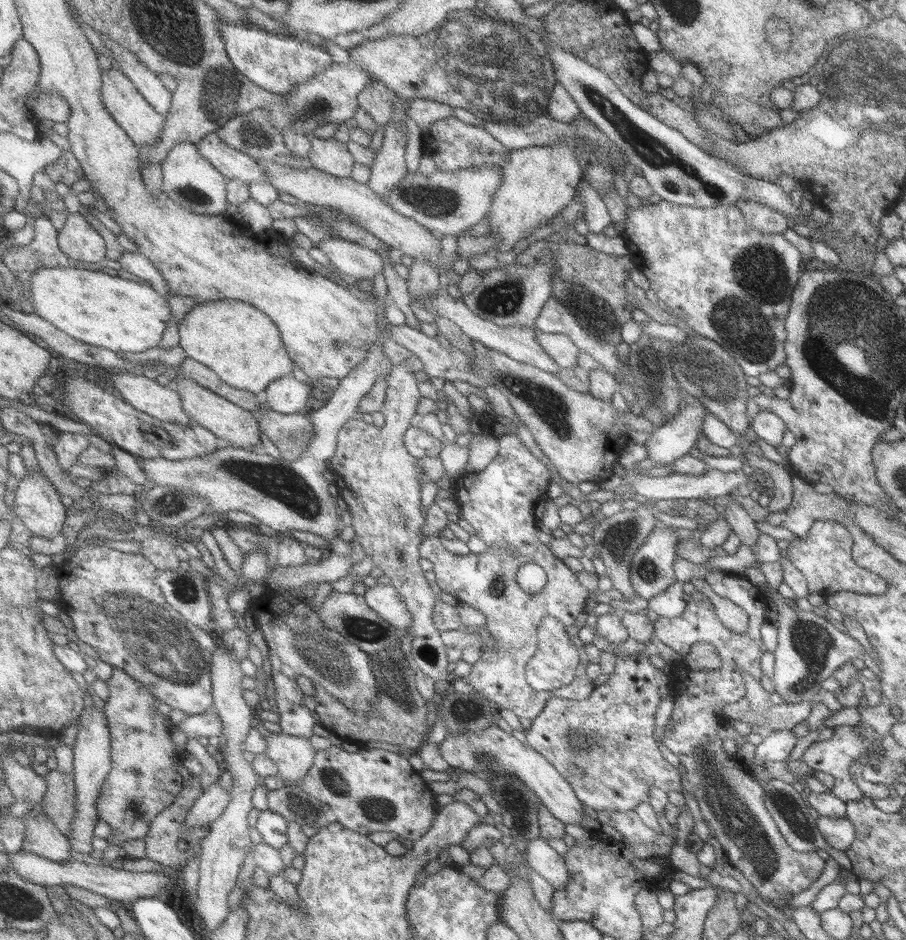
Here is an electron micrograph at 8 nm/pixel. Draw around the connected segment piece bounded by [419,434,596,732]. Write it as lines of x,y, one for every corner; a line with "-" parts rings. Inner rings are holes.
504,434
497,436
500,444
499,456
480,473
471,473
464,475
463,484
465,490
455,492
455,498
460,508
460,518
466,520
478,532
487,544
488,549
483,554
456,555
447,551
439,542
439,537
428,536
421,542
421,557
433,563
434,583
444,593
452,595
459,602
473,606
479,612
487,617
486,635
492,635
495,639
495,647
484,650
481,660
472,666
468,676
461,678
465,683
470,684
472,688
482,694
487,700
494,702
499,709
511,710
520,720
523,729
529,731
535,718
546,708
546,703
537,702
541,696
535,698
535,689
526,680
526,666
531,658
539,652
539,626
542,625
546,617
557,618
565,624
565,630
573,639
573,644
578,646
580,652
580,664
577,669
576,678
569,686
569,698
571,700
585,700
590,697
596,687
587,676
587,667
589,667
589,656
585,654
585,646
579,640
579,628
577,628
577,618
581,614
586,614
587,600
589,600
590,591
579,581
577,573
573,572
563,560
557,558
550,549
550,546
543,544
539,540
539,522
533,514
533,507
539,504
540,500
548,498
549,484
551,484
551,475
547,465
543,464
539,458
536,458
523,445
523,442
515,434
-
527,563
540,564
548,574
548,582
541,593
528,595
521,586
519,586
518,570

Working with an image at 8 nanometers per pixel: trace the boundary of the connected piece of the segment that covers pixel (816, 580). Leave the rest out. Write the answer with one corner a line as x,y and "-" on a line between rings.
809,532
803,538
791,538
784,553
788,561
804,576
807,594
818,593
826,598
834,593
846,592
873,597
887,591
885,579
867,572
864,568
857,568
855,564
845,564
845,560
841,560
841,548
835,548
835,544
825,542
825,532

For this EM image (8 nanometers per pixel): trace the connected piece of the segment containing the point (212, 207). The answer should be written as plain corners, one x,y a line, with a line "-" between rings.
183,142
183,144
179,144
170,151
167,161
163,162
162,166
162,193
167,194
171,200
197,214
221,215
227,212
228,179
209,160
199,154
195,143

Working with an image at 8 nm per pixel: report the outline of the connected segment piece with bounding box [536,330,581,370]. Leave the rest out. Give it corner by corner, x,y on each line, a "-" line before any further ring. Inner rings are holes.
537,330
539,344
554,358
559,369
571,370
580,362
581,350
574,340
566,334
551,334

